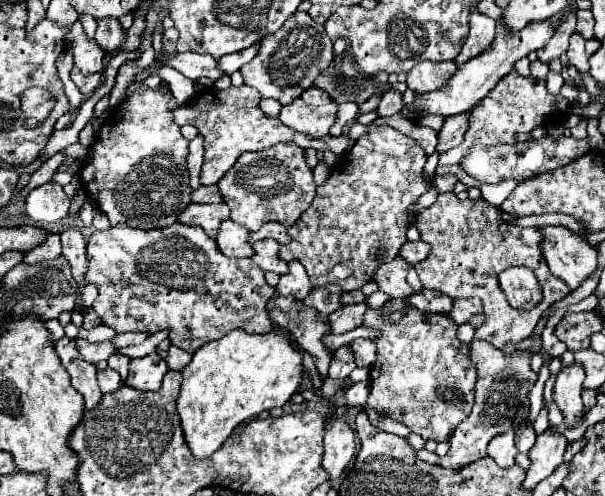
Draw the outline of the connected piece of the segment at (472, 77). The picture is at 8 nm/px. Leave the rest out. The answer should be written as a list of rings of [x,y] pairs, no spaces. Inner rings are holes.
[[[559,18],[535,20],[533,24],[529,24],[529,28],[523,28],[521,32],[517,32],[517,36],[505,36],[501,32],[501,20],[499,20],[497,30],[495,30],[495,38],[493,38],[493,48],[489,48],[489,52],[481,52],[481,56],[473,56],[473,60],[469,60],[469,64],[461,64],[459,70],[455,72],[455,76],[443,88],[417,96],[415,106],[423,110],[421,114],[417,114],[417,118],[425,116],[425,114],[453,116],[459,112],[469,112],[475,104],[479,104],[489,94],[489,90],[497,84],[497,80],[501,80],[501,76],[505,76],[513,70],[513,64],[519,58],[545,46],[549,36],[553,36],[553,26],[557,26],[557,20]]]

